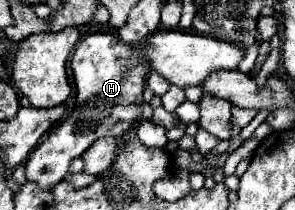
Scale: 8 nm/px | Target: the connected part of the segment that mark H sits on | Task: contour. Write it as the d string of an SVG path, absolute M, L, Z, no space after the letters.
M89 34L75 48L71 70L77 86L75 110L61 122L49 138L29 156L25 164L27 180L43 190L51 190L69 172L73 158L79 158L101 136L123 136L129 132L143 112L143 82L147 78L147 62L139 48L119 42L113 34Z

